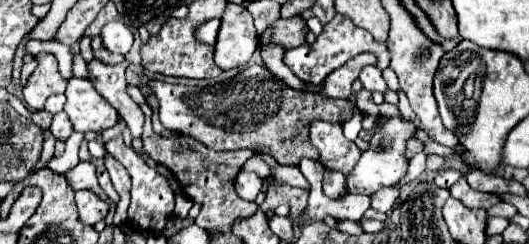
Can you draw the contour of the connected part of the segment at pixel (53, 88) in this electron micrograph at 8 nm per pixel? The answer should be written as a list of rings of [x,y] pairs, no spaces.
[[[37,54],[39,66],[35,72],[27,78],[27,84],[23,88],[25,102],[33,110],[43,110],[45,100],[51,94],[61,94],[67,86],[67,82],[61,78],[57,70],[57,58],[53,54]]]

